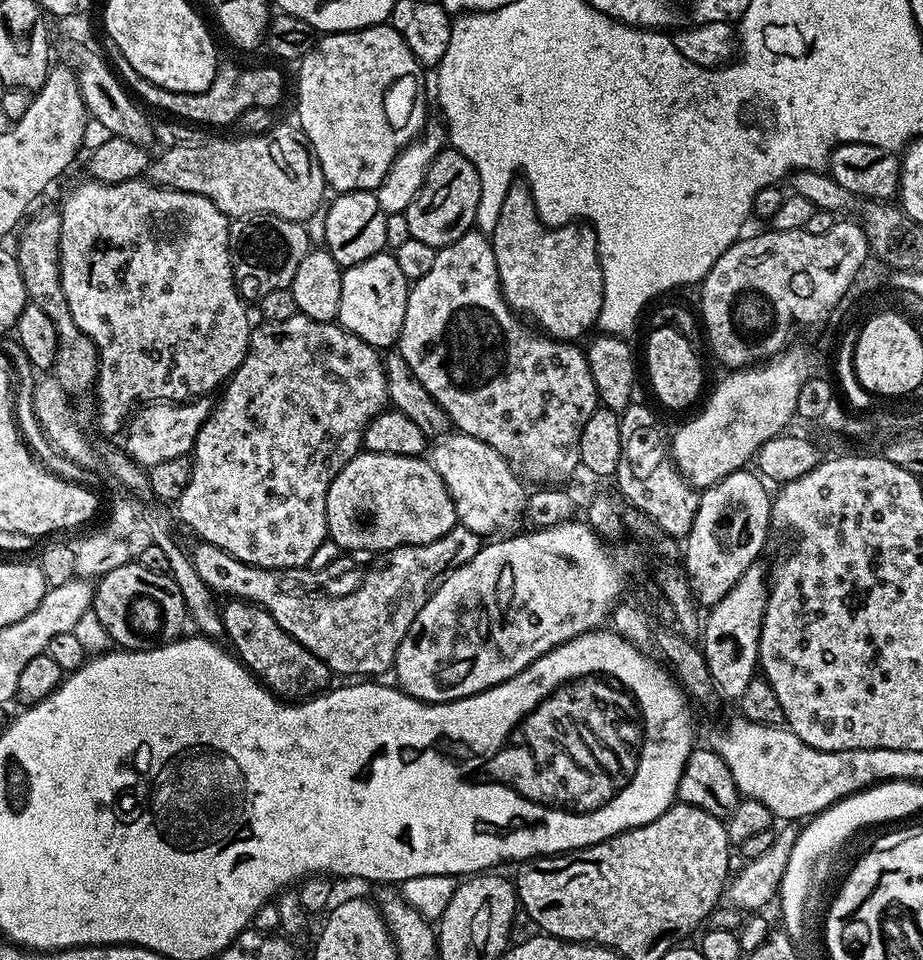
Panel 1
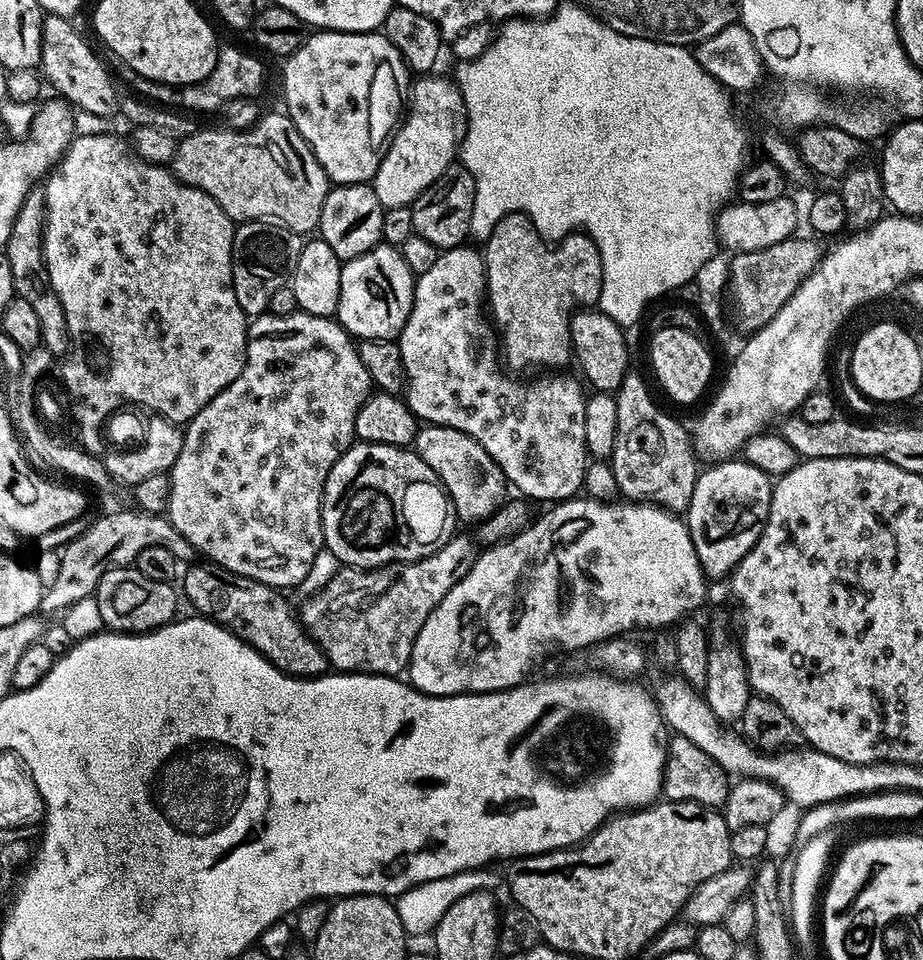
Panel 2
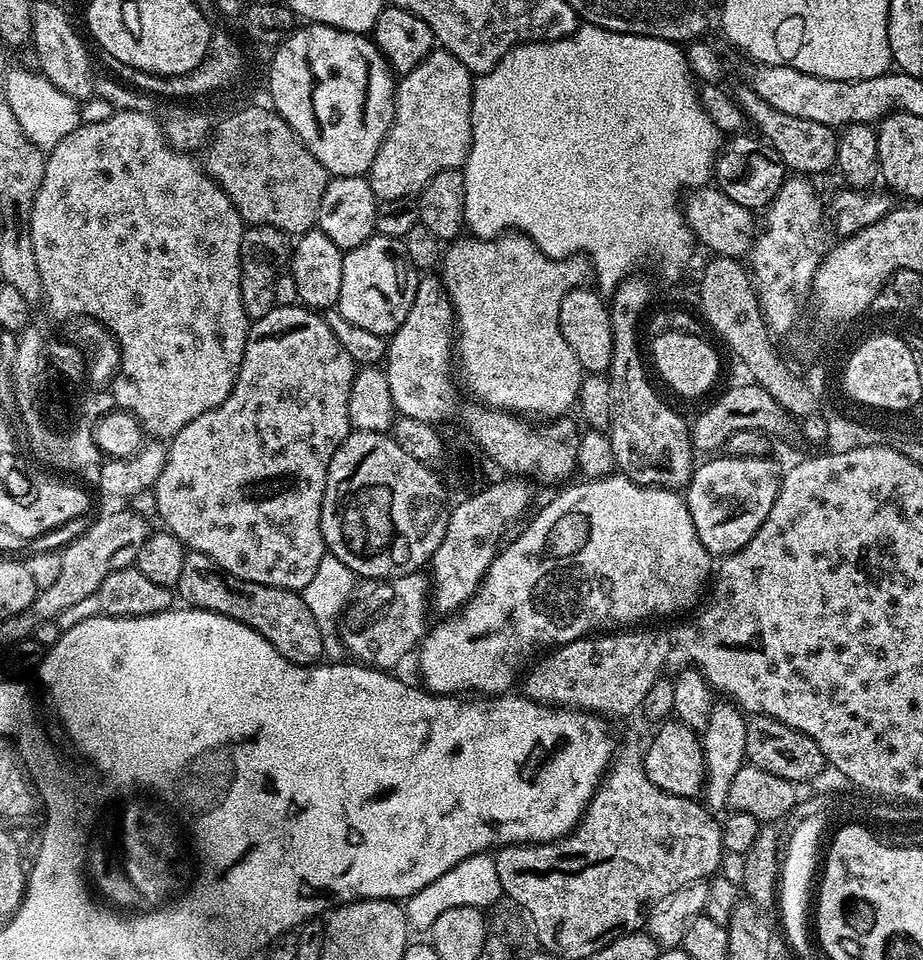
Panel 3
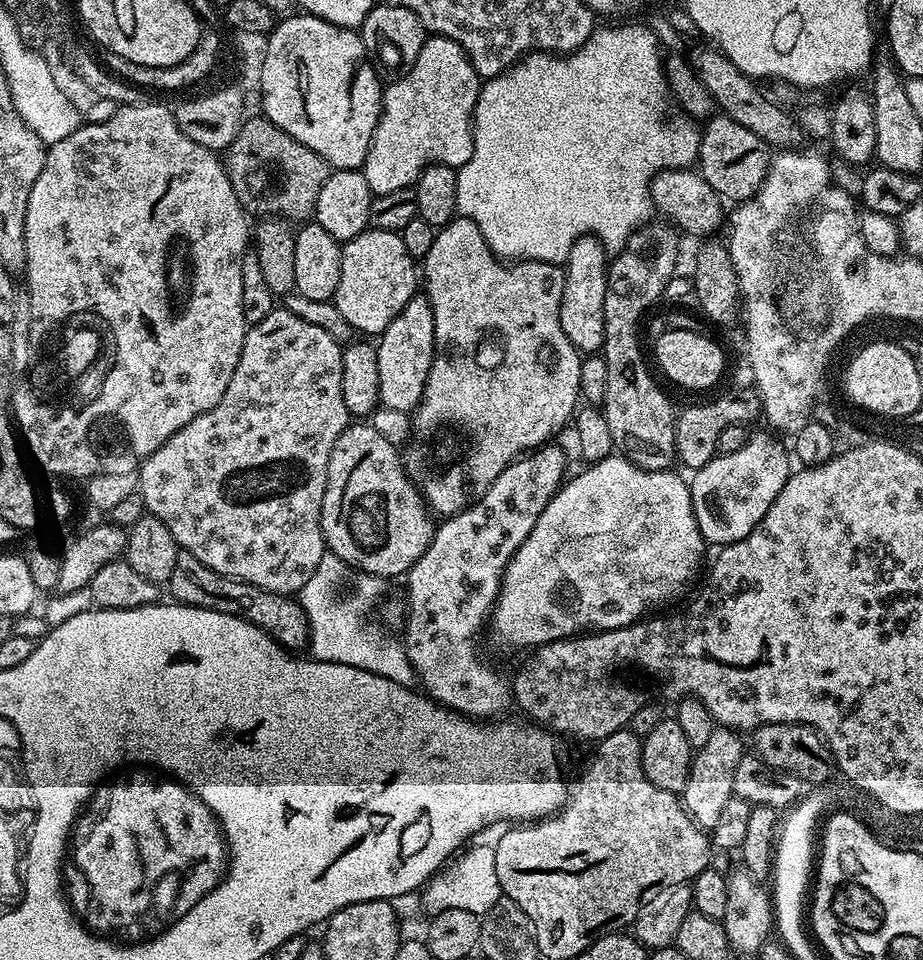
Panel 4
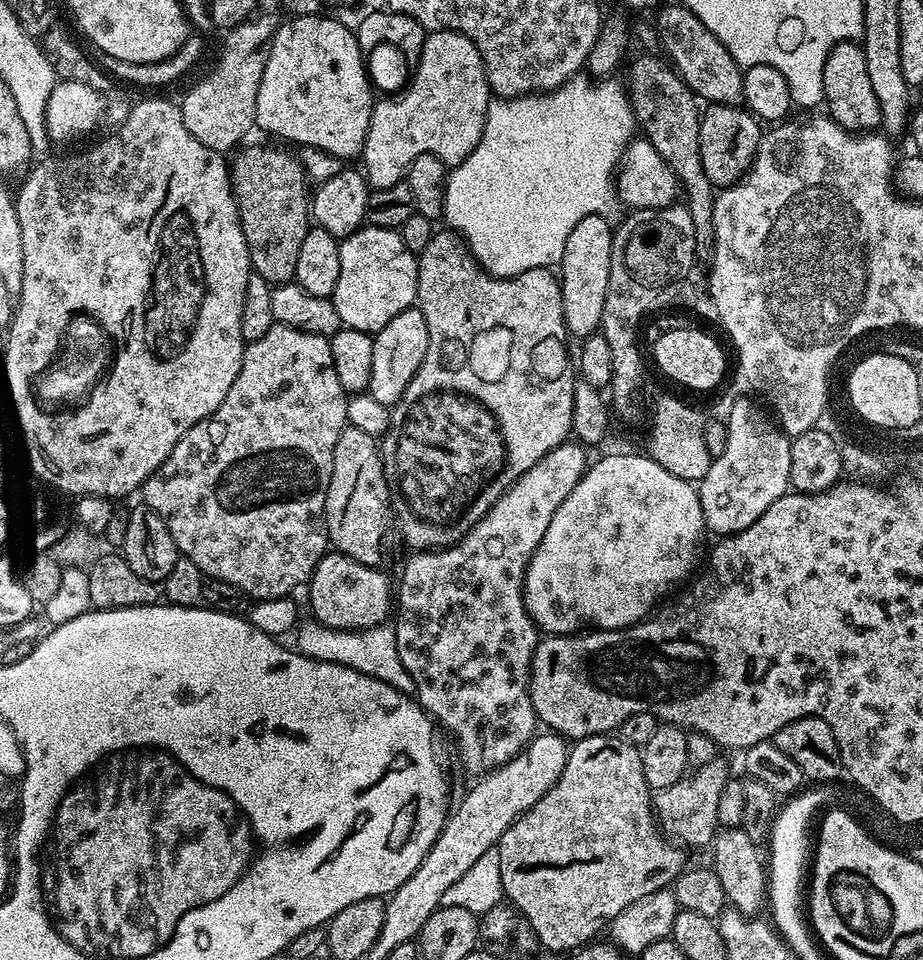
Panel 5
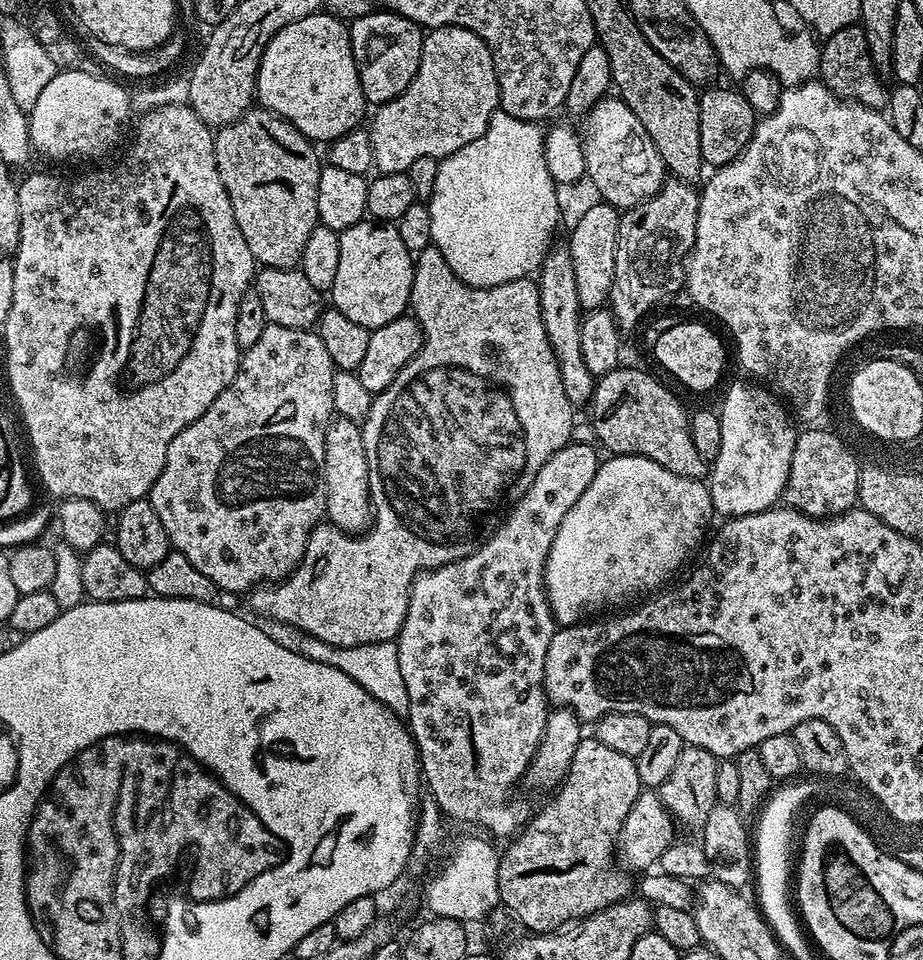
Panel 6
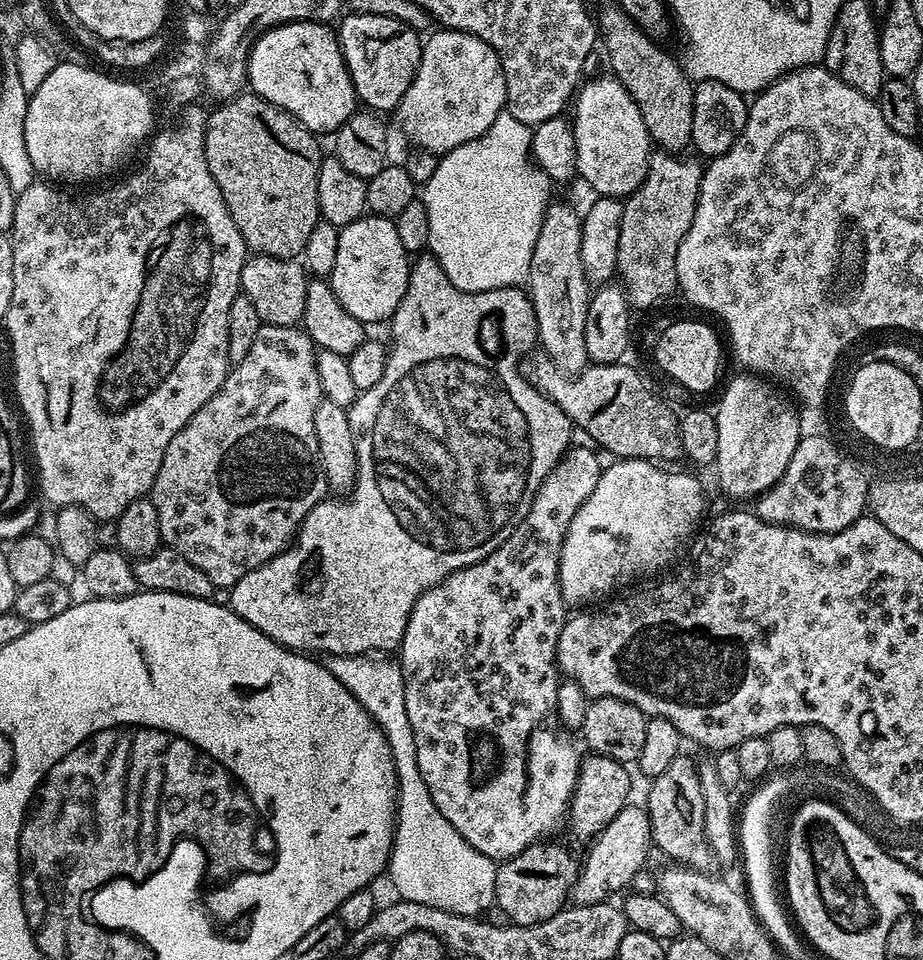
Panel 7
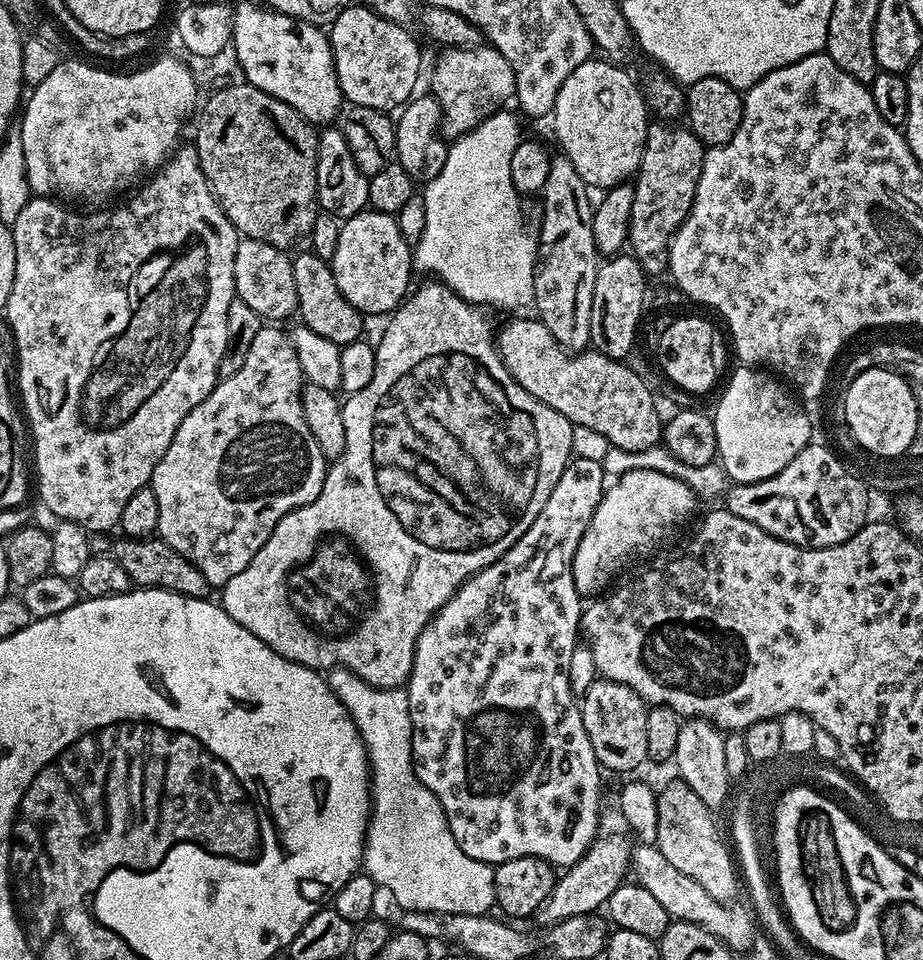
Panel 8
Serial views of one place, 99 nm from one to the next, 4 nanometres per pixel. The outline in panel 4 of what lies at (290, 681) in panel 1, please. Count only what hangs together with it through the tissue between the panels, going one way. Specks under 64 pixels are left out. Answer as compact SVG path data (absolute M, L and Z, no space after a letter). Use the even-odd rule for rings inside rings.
M183 550L178 552L177 562L174 563L174 570L173 573L170 574L166 588L167 591L168 589L172 591L171 599L173 601L187 604L189 608L205 608L211 612L225 612L231 616L239 616L240 619L250 622L255 628L261 628L262 631L268 633L268 635L285 650L296 650L292 648L301 648L301 650L304 650L308 647L310 626L308 625L308 619L302 610L299 599L282 592L262 590L250 582L236 580L226 574L218 574L214 570L210 570L210 566L198 562L198 558L194 558L194 554Z

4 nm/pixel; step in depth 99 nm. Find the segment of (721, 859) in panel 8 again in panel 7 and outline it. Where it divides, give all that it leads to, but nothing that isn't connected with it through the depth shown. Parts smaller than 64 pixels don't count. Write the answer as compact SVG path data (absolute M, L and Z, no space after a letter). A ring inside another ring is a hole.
M682 754L678 758L674 758L674 762L670 762L670 767L668 767L664 773L655 776L651 783L649 783L652 785L648 788L648 804L646 803L646 811L649 818L652 819L652 843L657 849L660 847L661 850L664 851L670 859L672 859L669 861L675 862L680 866L687 866L689 869L708 870L711 869L711 864L714 864L714 857L712 854L712 847L708 845L708 839L706 838L706 814L704 813L704 803L702 802L702 786L700 785L701 779L702 776L698 771L698 764L696 768L695 762L688 757L688 754Z

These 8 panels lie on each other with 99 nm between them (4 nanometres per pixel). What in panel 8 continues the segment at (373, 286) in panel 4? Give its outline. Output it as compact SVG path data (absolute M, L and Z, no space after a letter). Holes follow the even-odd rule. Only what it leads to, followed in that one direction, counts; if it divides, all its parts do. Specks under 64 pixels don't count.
M365 210L341 223L337 249L330 263L334 278L338 282L338 290L342 290L346 302L354 305L361 314L367 314L369 317L370 315L383 317L385 314L395 312L409 295L408 283L411 282L412 276L414 277L412 254L413 249L408 239L402 234L400 222L396 216Z

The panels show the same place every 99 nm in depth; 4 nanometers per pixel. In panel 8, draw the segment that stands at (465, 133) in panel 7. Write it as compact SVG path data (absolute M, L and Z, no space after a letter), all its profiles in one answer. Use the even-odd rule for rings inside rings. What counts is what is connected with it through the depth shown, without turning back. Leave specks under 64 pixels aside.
M445 47L432 68L431 95L440 104L442 132L449 141L465 136L471 128L477 128L485 116L497 111L503 100L511 101L516 94L514 70L497 48Z

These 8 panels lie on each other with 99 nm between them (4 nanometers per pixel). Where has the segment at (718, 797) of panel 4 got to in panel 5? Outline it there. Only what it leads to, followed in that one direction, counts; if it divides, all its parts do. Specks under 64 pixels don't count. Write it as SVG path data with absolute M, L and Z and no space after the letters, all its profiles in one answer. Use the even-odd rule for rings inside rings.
M711 760L706 766L695 769L693 774L674 782L674 786L661 788L658 794L653 795L654 819L667 839L689 849L707 849L715 840L718 831L718 797L722 794L722 786L726 786L730 779L730 772L722 760Z

